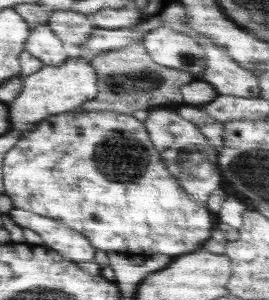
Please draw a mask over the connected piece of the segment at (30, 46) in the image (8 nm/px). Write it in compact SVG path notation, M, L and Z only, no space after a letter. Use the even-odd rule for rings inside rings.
M47 23L31 28L30 38L25 42L25 51L40 59L44 65L59 66L68 59L64 43Z

